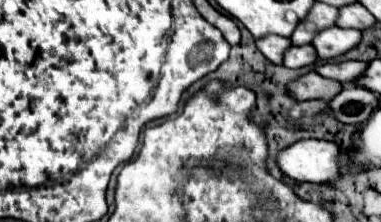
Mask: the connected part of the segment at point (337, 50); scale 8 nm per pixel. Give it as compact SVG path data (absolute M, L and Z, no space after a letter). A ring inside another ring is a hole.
M332 27L332 29L324 29L322 33L318 33L312 41L312 45L318 51L320 59L334 59L340 57L344 53L348 53L348 49L354 49L356 45L360 45L360 33L356 29L342 29L342 27Z

